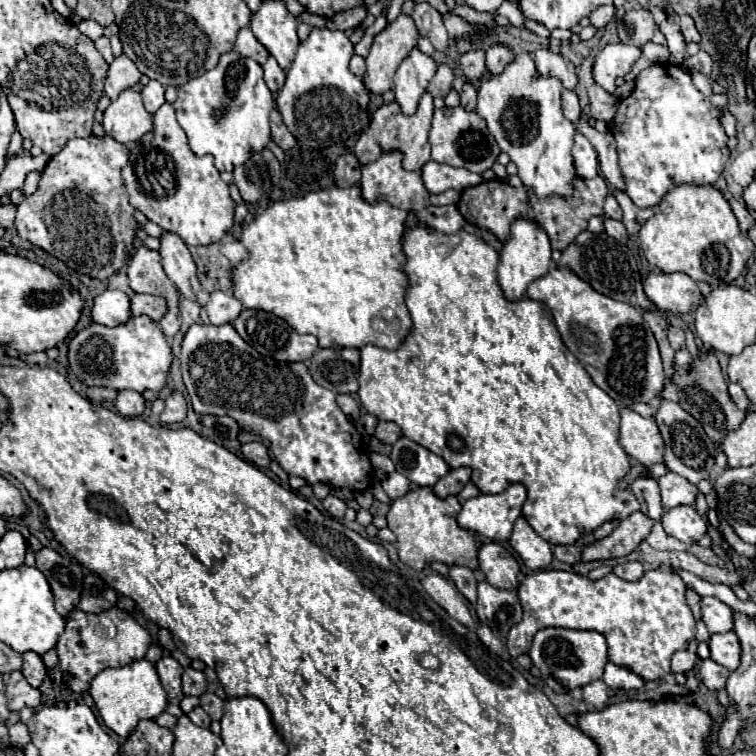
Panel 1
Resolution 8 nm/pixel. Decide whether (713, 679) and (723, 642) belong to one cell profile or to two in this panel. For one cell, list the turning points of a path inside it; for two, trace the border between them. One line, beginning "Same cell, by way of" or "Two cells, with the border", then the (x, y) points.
Two cells, with the border (710, 658), (731, 672)

